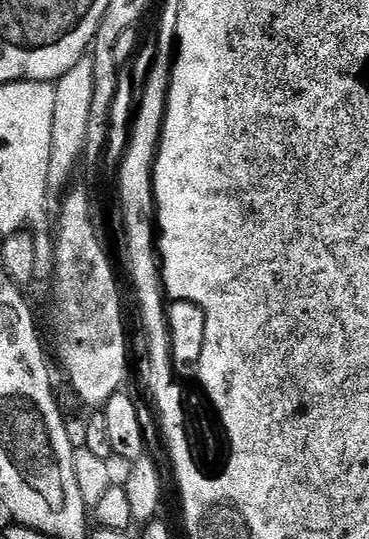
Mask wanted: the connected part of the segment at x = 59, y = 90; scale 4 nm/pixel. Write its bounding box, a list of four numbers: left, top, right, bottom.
[47,58,94,200]

